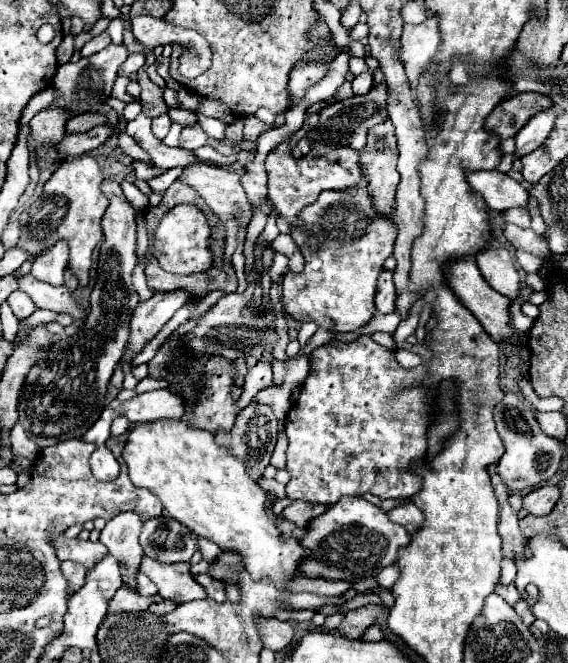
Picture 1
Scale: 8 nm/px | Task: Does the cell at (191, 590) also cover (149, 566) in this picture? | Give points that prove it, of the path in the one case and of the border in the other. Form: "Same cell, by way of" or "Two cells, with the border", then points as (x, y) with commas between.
Same cell, by way of (170, 577)

